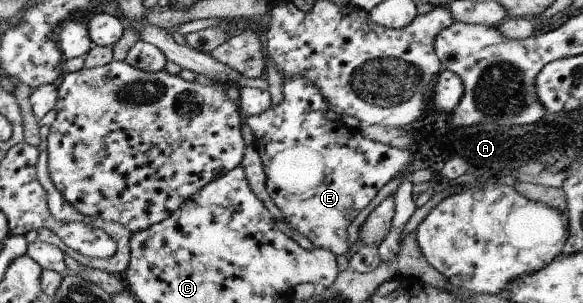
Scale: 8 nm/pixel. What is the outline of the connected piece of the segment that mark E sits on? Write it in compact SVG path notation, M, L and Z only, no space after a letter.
M305 78L284 79L284 100L259 115L244 118L252 129L255 142L252 146L260 155L266 175L266 190L287 224L304 234L314 247L325 248L336 256L349 255L346 229L358 213L370 204L382 186L401 176L410 163L409 149L388 146L366 138L360 128L345 126L330 114L328 103L320 89Z

